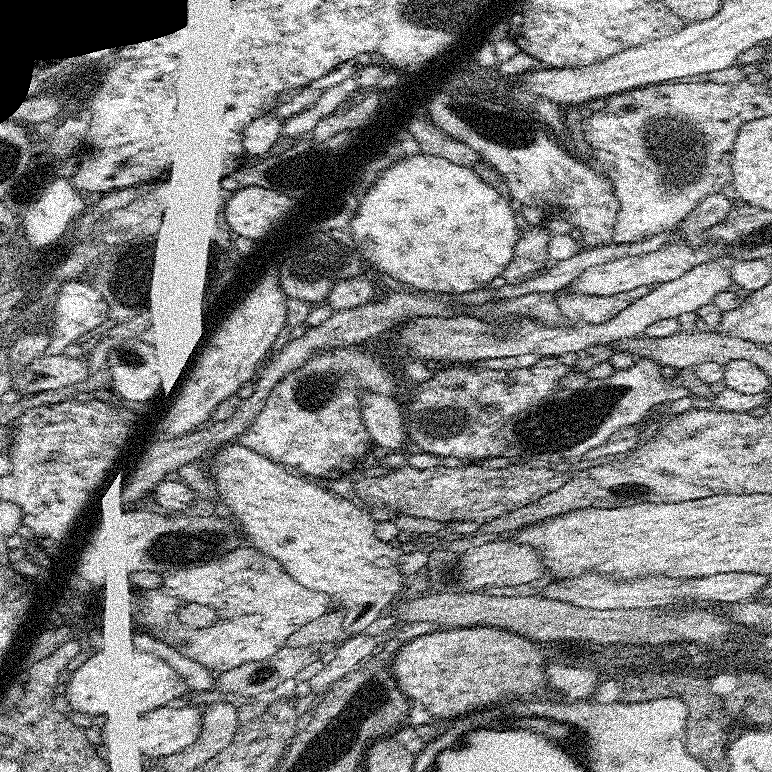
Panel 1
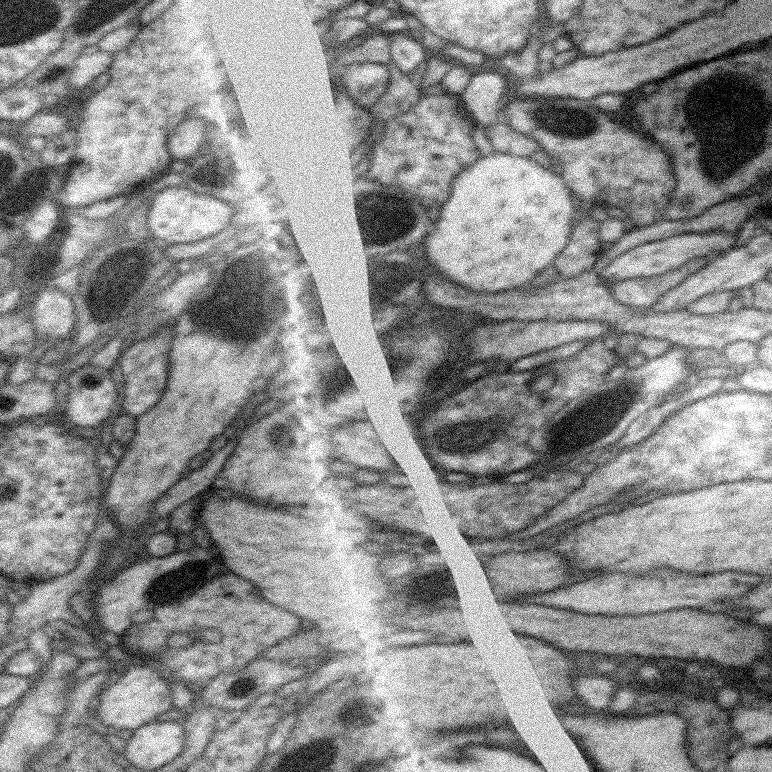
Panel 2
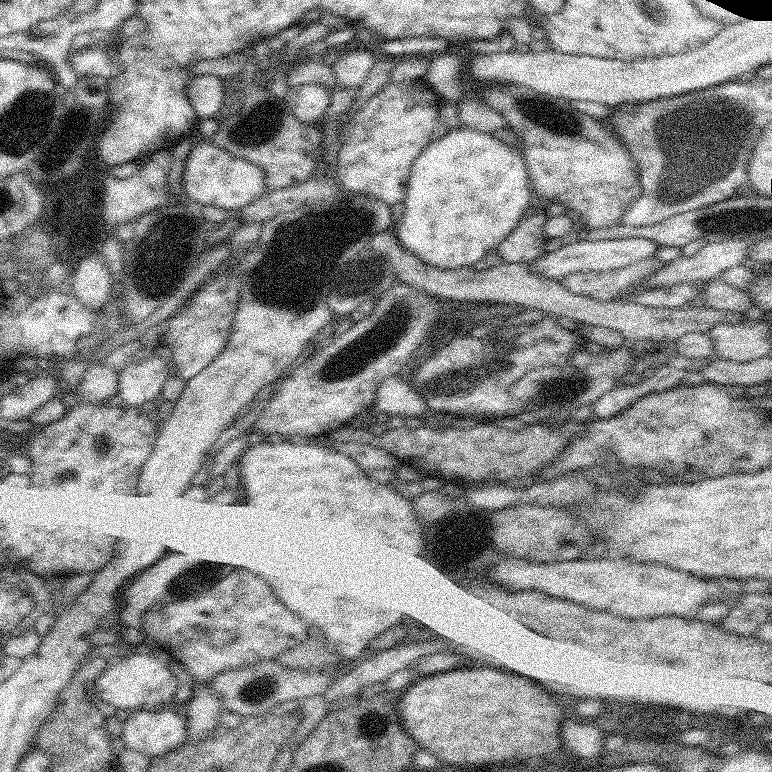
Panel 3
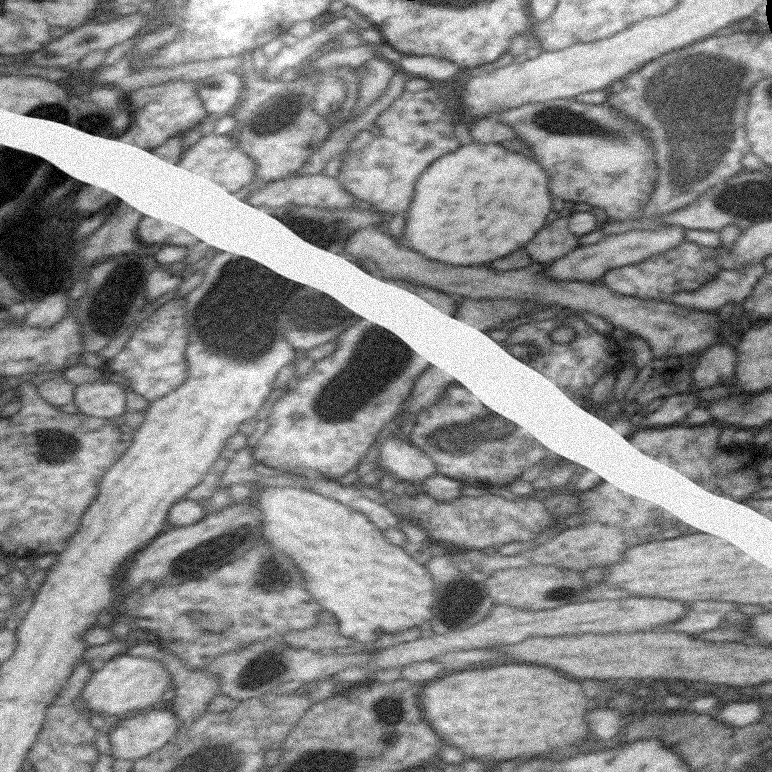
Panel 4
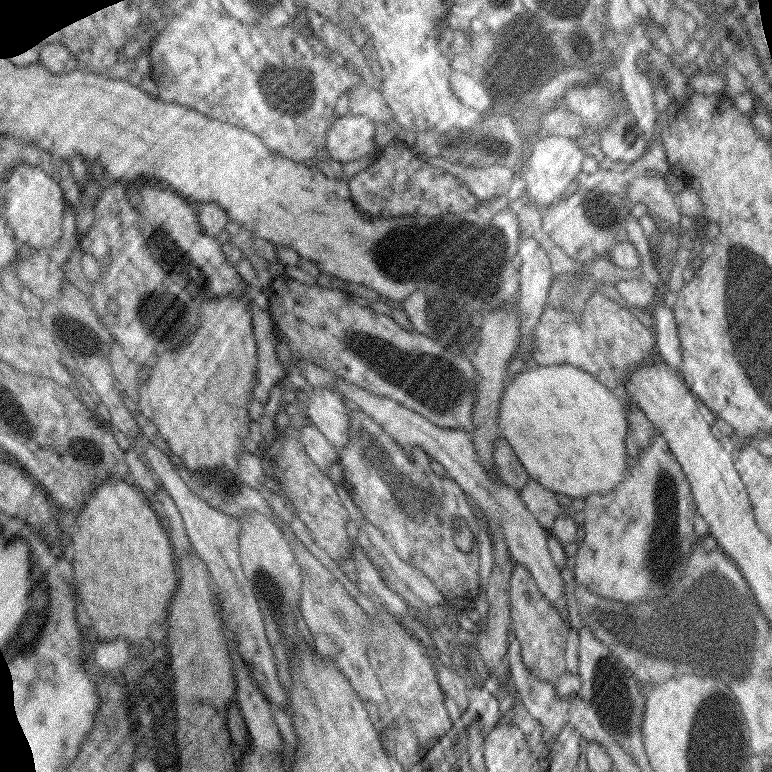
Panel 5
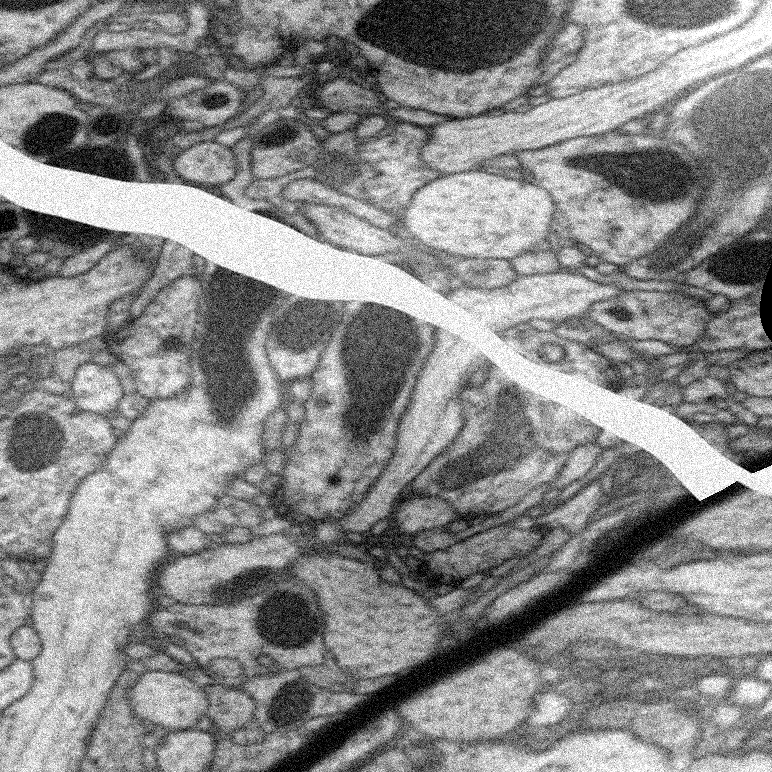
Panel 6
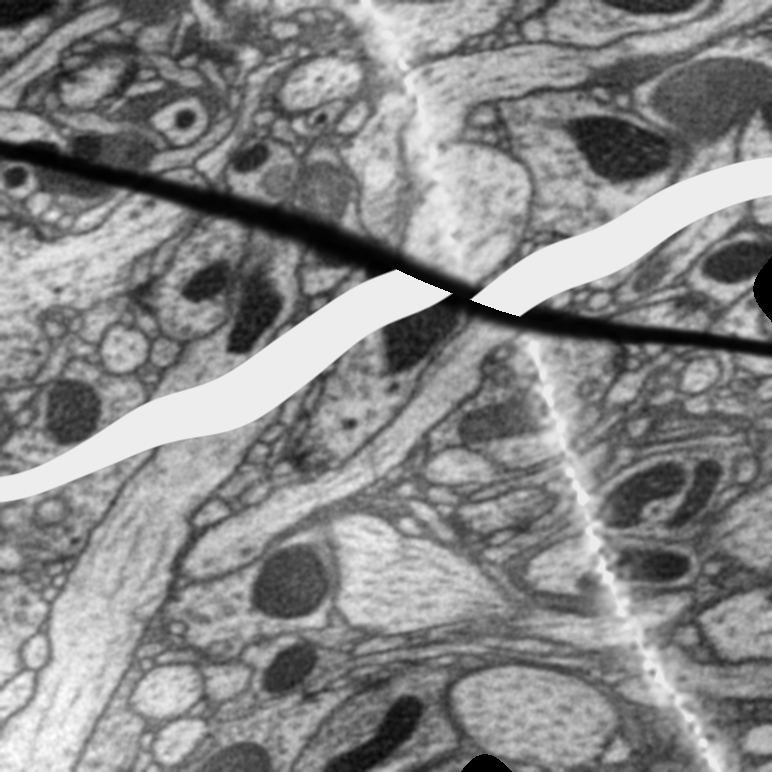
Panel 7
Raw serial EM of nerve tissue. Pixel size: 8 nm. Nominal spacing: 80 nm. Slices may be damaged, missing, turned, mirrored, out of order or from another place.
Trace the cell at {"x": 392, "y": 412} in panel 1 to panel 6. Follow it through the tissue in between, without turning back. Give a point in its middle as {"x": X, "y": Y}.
{"x": 413, "y": 516}

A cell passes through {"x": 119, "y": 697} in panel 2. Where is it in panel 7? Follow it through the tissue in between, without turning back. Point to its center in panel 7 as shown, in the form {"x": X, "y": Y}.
{"x": 171, "y": 692}

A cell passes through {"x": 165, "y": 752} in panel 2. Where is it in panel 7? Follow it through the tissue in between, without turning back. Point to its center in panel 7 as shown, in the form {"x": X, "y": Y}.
{"x": 174, "y": 743}

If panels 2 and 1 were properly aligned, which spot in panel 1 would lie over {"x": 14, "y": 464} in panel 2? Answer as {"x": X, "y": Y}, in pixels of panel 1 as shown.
{"x": 63, "y": 431}

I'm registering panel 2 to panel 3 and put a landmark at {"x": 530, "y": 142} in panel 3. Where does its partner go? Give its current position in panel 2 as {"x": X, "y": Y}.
{"x": 566, "y": 154}

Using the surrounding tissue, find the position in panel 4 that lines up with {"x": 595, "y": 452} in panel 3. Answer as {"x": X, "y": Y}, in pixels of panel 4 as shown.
{"x": 573, "y": 522}

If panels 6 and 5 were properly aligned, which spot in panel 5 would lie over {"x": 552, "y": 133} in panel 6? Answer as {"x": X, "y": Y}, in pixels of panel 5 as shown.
{"x": 694, "y": 465}

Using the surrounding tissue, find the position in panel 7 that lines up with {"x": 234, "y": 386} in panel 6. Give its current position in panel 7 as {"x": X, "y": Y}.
{"x": 261, "y": 307}

